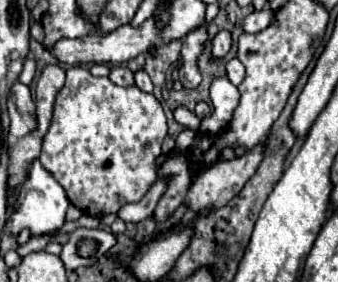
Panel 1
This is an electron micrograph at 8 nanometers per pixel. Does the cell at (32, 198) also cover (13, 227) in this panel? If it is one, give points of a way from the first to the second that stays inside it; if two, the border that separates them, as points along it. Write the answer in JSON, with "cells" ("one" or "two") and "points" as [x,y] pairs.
{"cells":"one","points":[[24,219]]}

